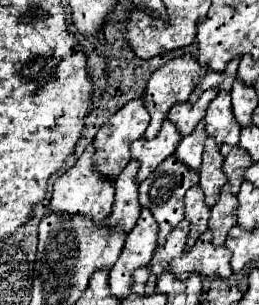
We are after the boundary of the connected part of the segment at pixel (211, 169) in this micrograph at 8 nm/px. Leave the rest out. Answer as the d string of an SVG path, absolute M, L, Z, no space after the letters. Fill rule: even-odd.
M207 138L207 142L205 142L203 164L201 164L199 176L201 176L199 186L205 192L205 202L209 206L215 206L217 198L219 198L219 190L227 182L227 176L223 172L223 156L213 138Z

